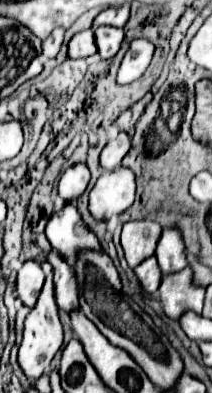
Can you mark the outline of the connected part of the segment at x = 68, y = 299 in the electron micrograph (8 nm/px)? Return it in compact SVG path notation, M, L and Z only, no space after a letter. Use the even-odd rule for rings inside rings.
M49 251L47 261L51 263L53 273L55 273L55 299L57 299L59 309L65 309L65 311L77 309L79 307L79 303L77 303L79 289L77 289L73 265L65 263L65 259L61 259L61 255L57 255L55 251Z

